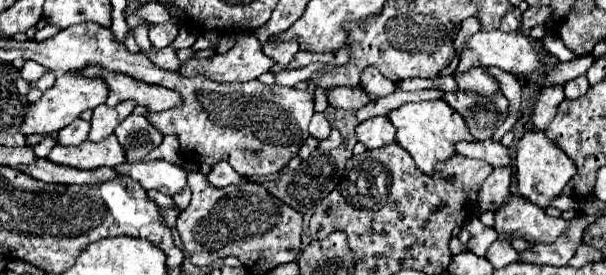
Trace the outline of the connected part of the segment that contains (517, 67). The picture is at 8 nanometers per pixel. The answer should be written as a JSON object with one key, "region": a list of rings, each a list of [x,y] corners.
{"region":[[[496,29],[496,31],[490,31],[490,33],[478,31],[476,35],[472,35],[468,39],[468,49],[462,53],[460,63],[458,63],[458,67],[456,67],[456,71],[452,75],[456,77],[458,73],[466,73],[468,69],[490,67],[490,65],[500,67],[502,71],[508,71],[508,73],[512,73],[516,77],[528,77],[536,69],[546,67],[546,63],[538,57],[536,49],[532,47],[532,43],[528,41],[526,35],[522,35],[522,33],[502,33],[500,29]]]}

